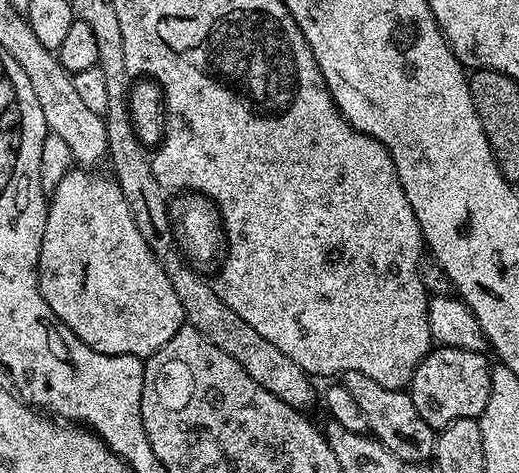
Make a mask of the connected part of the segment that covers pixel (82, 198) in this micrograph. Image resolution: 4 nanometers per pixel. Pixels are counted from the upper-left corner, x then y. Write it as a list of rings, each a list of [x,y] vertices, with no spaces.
[[[72,168],[52,188],[46,207],[44,240],[38,257],[38,287],[40,296],[48,300],[48,308],[88,348],[105,354],[127,354],[143,360],[155,354],[184,324],[186,313],[176,296],[164,268],[152,256],[152,248],[140,236],[132,208],[124,200],[113,177],[94,174],[90,168]]]

